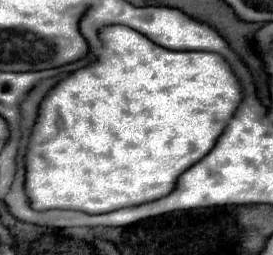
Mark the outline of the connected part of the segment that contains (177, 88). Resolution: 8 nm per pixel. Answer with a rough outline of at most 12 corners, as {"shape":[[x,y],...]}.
{"shape":[[124,25],[42,101],[32,209],[170,195],[244,89]]}

